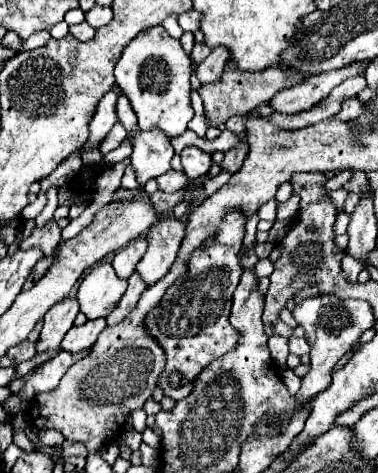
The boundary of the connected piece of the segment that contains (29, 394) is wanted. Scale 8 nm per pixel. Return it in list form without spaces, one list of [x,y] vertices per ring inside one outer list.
[[[60,351],[56,357],[52,357],[50,361],[46,361],[42,367],[38,367],[38,371],[26,379],[26,385],[22,387],[20,395],[26,399],[26,401],[32,401],[38,393],[42,391],[52,391],[56,389],[56,385],[60,383],[62,375],[68,371],[70,367],[70,359],[72,361],[78,361],[80,357],[84,357],[88,351],[84,353],[78,353],[78,355],[70,355],[66,351]]]

